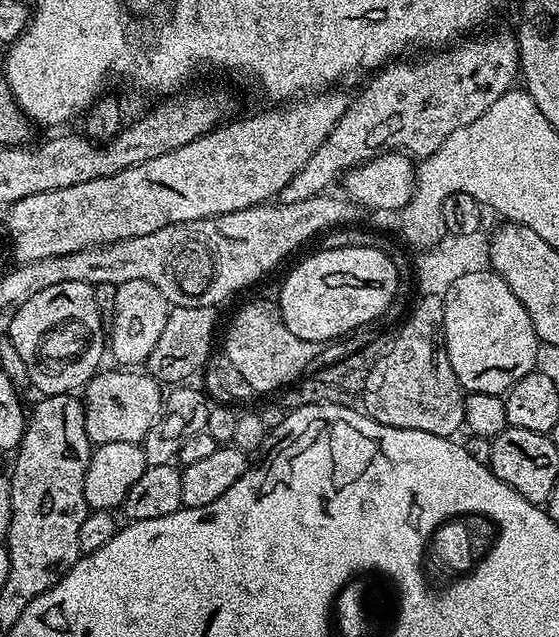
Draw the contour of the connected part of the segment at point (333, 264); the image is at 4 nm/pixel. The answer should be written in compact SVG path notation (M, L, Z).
M323 248L312 256L307 256L283 280L283 289L277 295L279 313L285 318L285 326L305 338L322 342L334 336L343 336L370 320L375 320L395 300L395 291L399 288L399 272L388 253L380 248Z

